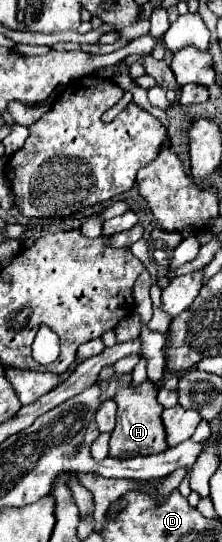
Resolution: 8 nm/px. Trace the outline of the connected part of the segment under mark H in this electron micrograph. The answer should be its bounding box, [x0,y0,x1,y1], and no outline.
[110,380,168,458]

